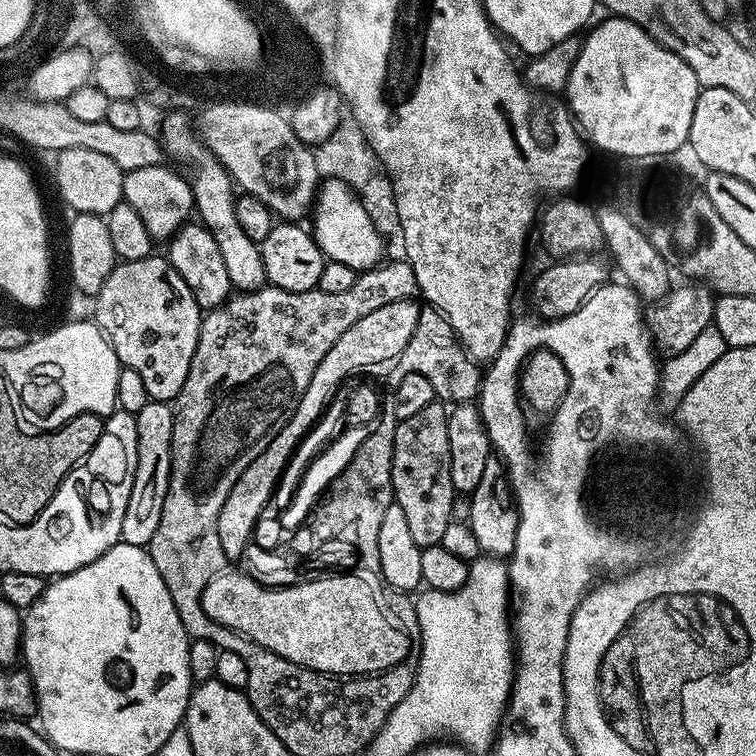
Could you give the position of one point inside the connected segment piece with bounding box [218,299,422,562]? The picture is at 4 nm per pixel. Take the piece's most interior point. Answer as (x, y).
(382, 335)

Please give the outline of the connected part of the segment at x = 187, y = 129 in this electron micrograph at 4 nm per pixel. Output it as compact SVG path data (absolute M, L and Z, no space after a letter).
M169 111L160 124L158 139L169 157L177 156L184 164L189 164L196 173L191 173L192 203L199 223L209 228L218 242L218 250L222 250L222 262L226 266L226 274L230 274L230 282L236 292L252 292L256 288L265 287L268 275L262 262L260 244L251 240L242 230L236 213L237 193L234 191L232 175L218 162L218 158L200 141L194 131L193 121L188 121L187 111Z

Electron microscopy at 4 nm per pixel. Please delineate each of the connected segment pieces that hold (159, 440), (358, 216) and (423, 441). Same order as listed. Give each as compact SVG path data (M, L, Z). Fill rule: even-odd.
M153 400L135 413L138 430L138 462L134 474L134 486L130 490L130 502L126 506L126 518L122 518L120 539L130 546L143 548L154 538L158 521L162 519L162 502L166 502L166 490L172 477L172 435L174 434L173 405Z
M325 179L321 183L314 201L311 220L310 231L316 238L316 244L328 260L343 262L345 266L350 266L359 274L370 268L375 268L385 259L385 237L381 236L380 231L370 222L370 214L366 214L362 202L346 182Z
M434 402L411 418L399 421L394 434L392 495L394 503L402 506L410 535L420 549L440 544L446 526L454 523L452 503L458 493L454 482L450 482L448 414L449 409L443 403Z

